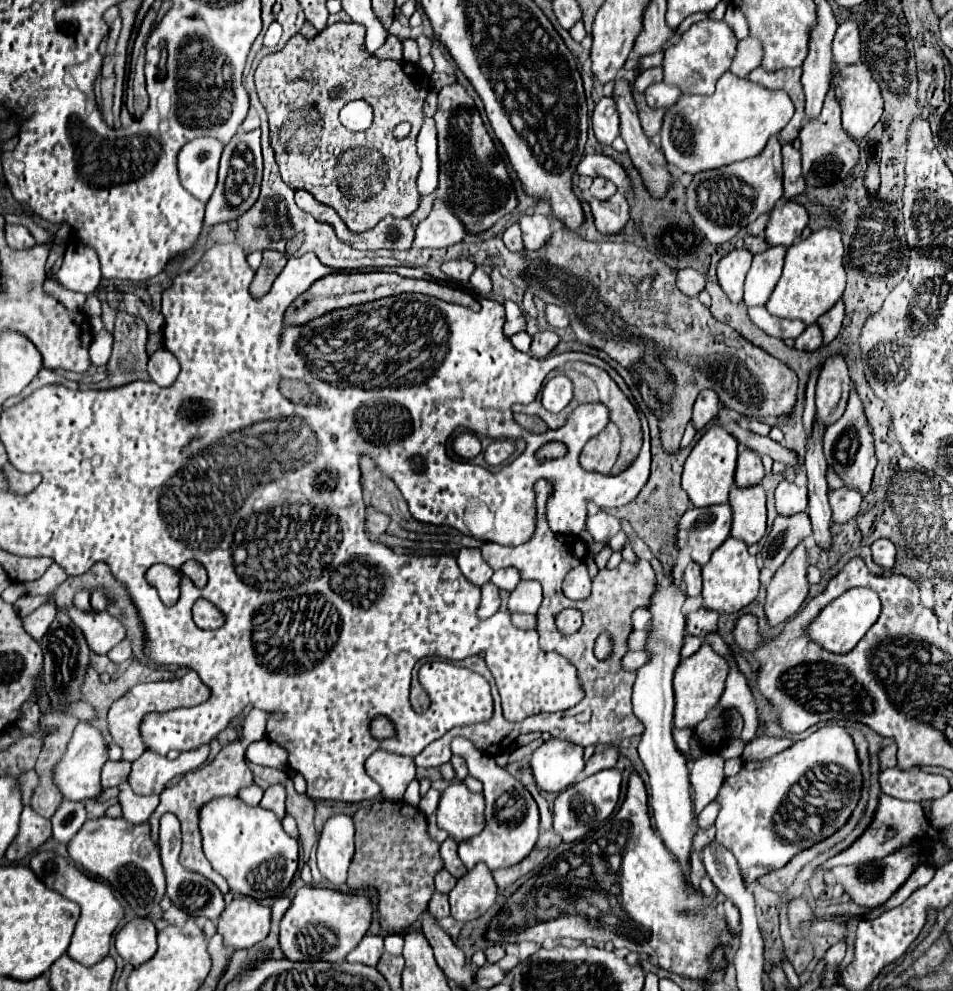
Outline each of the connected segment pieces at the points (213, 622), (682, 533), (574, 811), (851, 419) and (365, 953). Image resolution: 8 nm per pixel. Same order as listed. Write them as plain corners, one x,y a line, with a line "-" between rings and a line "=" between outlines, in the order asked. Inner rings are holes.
198,599
192,607
192,617
194,623
202,629
218,629
224,621
222,613
218,613
218,609
206,599
=
728,503
690,509
678,523
678,547
692,547
692,559
698,565
710,561
710,555
728,539
732,509
=
608,769
596,775
590,775
576,785
564,789
554,801
554,831
562,837
562,843
572,843
584,837
592,827
602,823
616,807
620,795
622,777
616,769
=
854,389
850,391
846,413
834,425
830,425
824,433
824,457
828,465
836,471
836,475
842,477
846,489
856,489
862,493
862,497
870,491
872,473
876,467
876,455
874,455
874,443
870,437
870,427
866,425
864,409
=
364,935
360,945
348,953
348,963
362,963
362,965
376,965
384,953
384,939
382,935

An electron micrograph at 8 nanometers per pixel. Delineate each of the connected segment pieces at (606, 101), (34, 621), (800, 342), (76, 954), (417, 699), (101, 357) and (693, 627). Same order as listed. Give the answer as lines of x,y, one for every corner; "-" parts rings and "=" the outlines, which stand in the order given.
602,97
592,113
592,129
602,145
610,145
620,135
618,111
612,97
=
48,595
48,599
50,599
50,601
46,601
46,605
40,605
34,613
30,613
30,615
24,619
24,629
26,629
34,639
40,639
40,637
48,631
50,623
56,619
58,609
56,609
54,595
=
818,323
808,325
804,329
804,333
796,339
796,349
800,351
816,351
822,345
822,329
818,327
=
54,851
36,853
30,859
30,869
34,871
34,875
46,887
58,891
62,897
66,897
66,899
70,899
70,901
80,905
80,917
78,917
78,923
76,923
76,929
74,929
74,935
72,935
72,943
68,947
68,955
74,961
78,961
78,963
82,963
86,967
96,965
98,961
102,961
108,955
110,937
112,937
118,921
124,915
124,909
118,903
118,899
114,897
112,889
102,881
90,879
88,875
78,871
74,865
70,865
62,855
54,853
=
428,657
422,658
416,663
412,670
412,691
410,691
410,703
412,704
413,709
418,713
426,711
430,704
428,695
422,691
420,683
418,683
418,671
422,664
426,663
428,660
=
102,329
94,335
94,341
88,349
90,353
90,363
92,365
106,365
108,359
110,359
110,353
112,353
112,345
114,345
114,337
108,329
=
700,607
698,611
688,613
688,635
704,637
706,633
716,631
716,621
718,621
716,611
708,611
708,609

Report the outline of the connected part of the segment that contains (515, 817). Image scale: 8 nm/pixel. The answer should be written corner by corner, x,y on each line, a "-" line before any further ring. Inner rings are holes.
456,737
452,741
452,753
462,755
468,763
470,775
474,775
484,783
484,799
486,799
486,825
482,833
458,845
458,855
462,863
468,869
472,869
476,863
486,863
490,871
520,863
524,857
530,855
530,849
534,849
538,839
540,817
534,797
524,789
524,785
518,779
514,779
510,773
498,767
492,757
486,757
486,753
478,751
468,739

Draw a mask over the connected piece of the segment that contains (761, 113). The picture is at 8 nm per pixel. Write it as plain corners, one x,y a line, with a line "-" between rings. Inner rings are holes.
724,73
718,79
714,95
680,95
680,99
666,109
660,131
662,153
670,165
684,173
694,175
706,169
718,169
758,155
766,141
780,133
792,115
794,105
786,93
770,91
748,79

